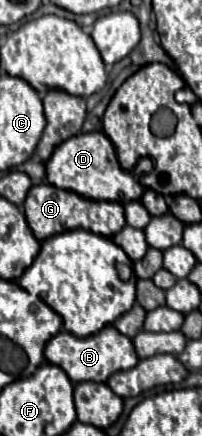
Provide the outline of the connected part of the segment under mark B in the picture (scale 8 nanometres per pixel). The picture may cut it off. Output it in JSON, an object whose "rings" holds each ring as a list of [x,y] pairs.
{"rings":[[[112,325],[104,327],[102,331],[98,331],[96,335],[90,335],[90,337],[76,337],[62,329],[46,343],[44,355],[50,363],[62,367],[72,383],[80,383],[80,381],[104,383],[112,373],[124,371],[138,363],[134,343],[126,335],[116,331],[116,327],[112,327]]]}

